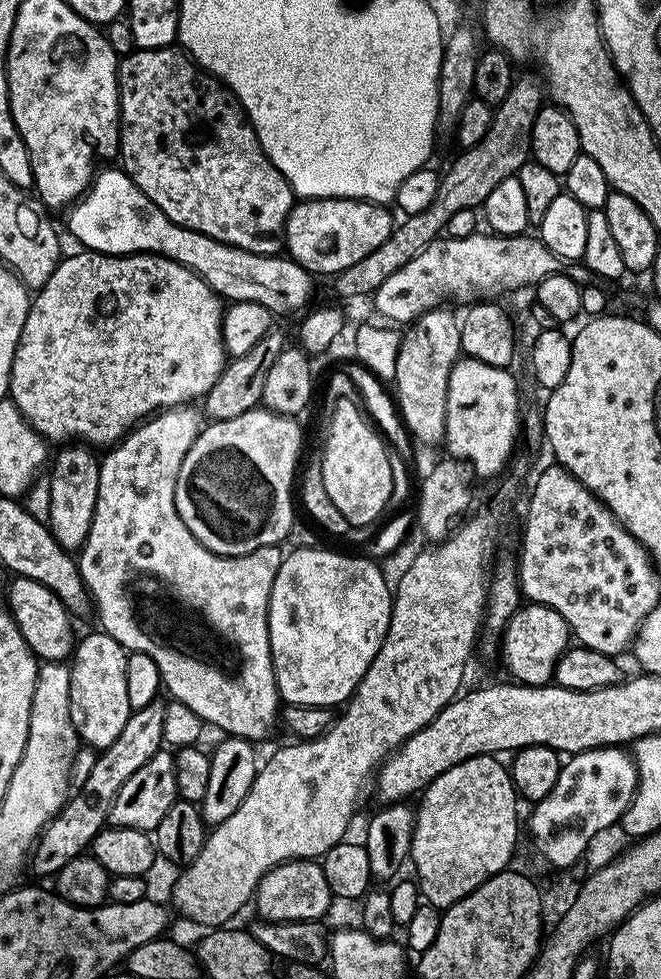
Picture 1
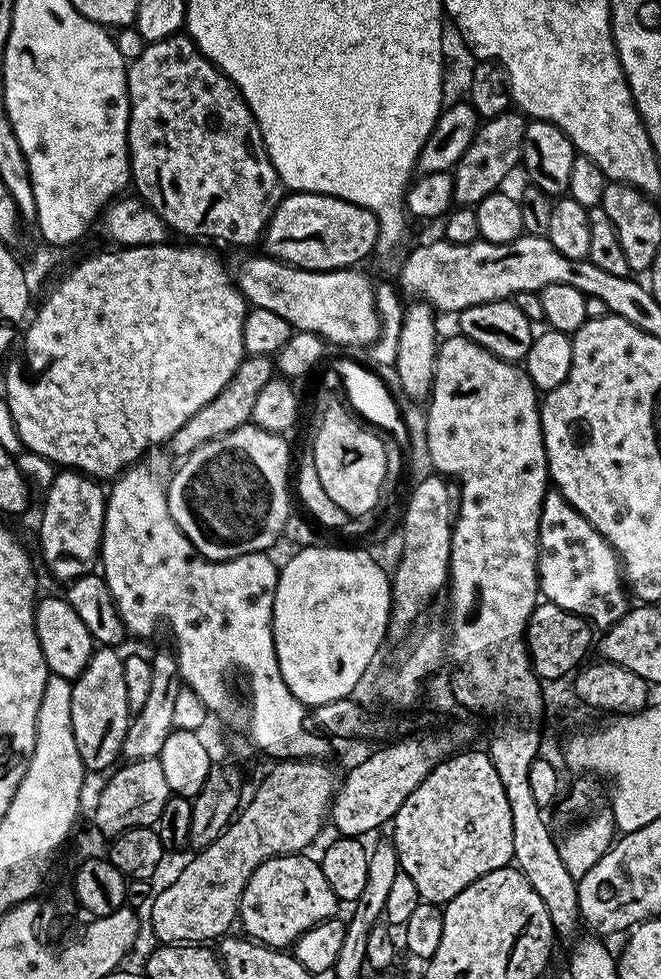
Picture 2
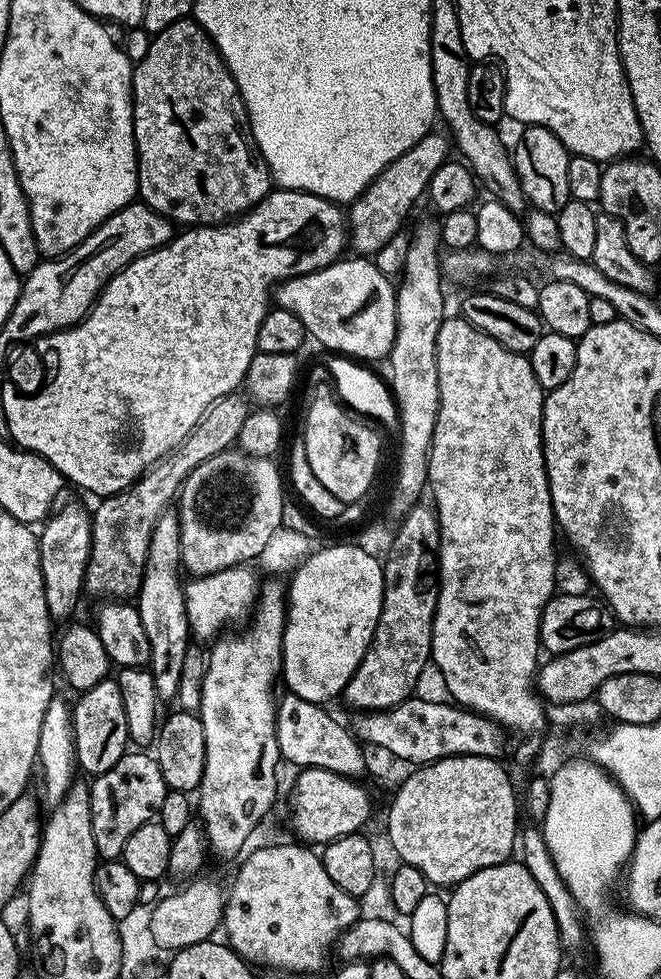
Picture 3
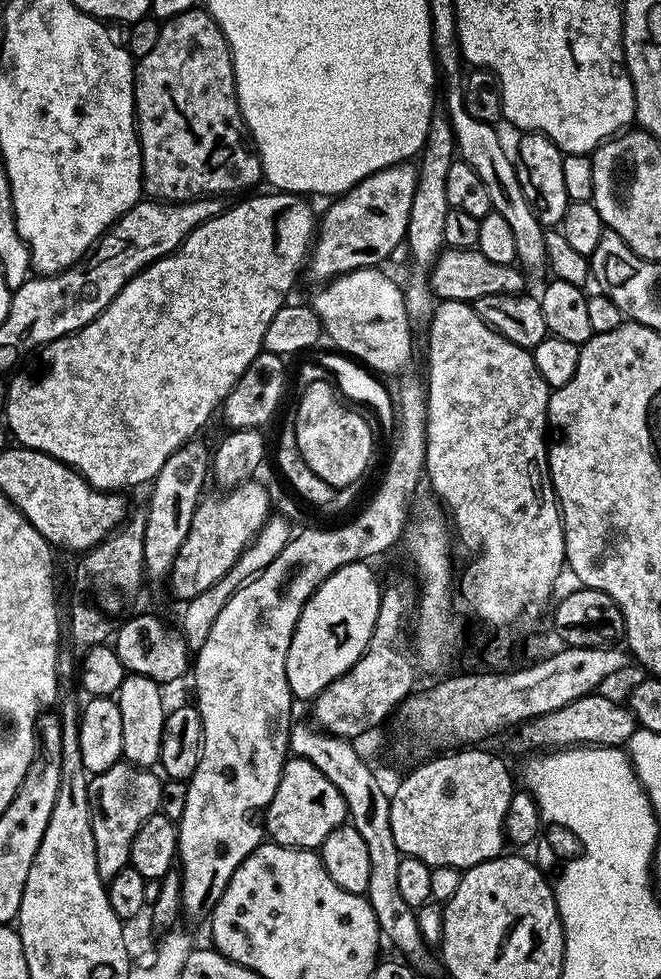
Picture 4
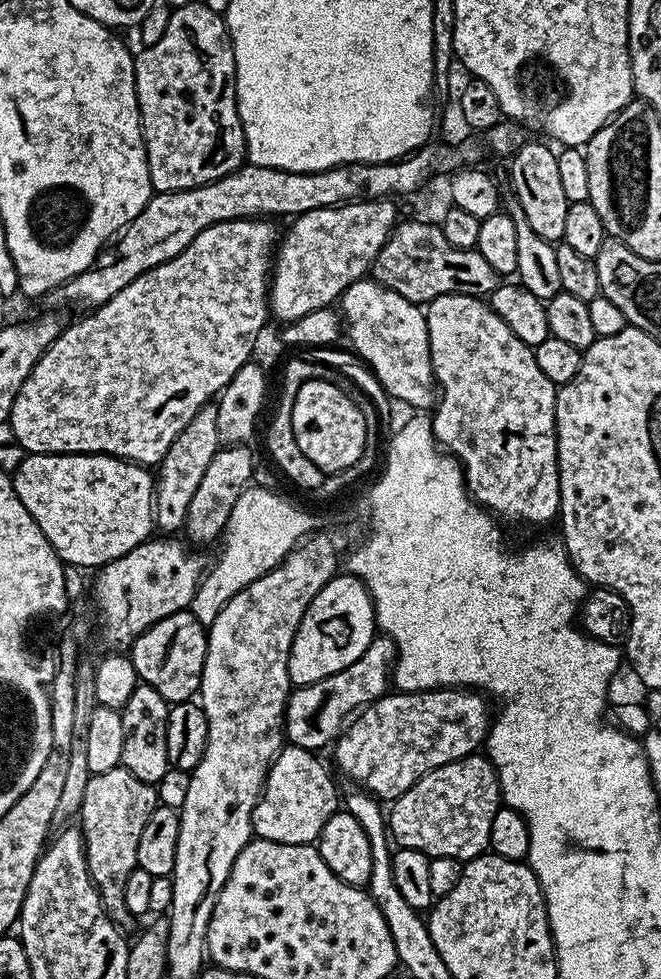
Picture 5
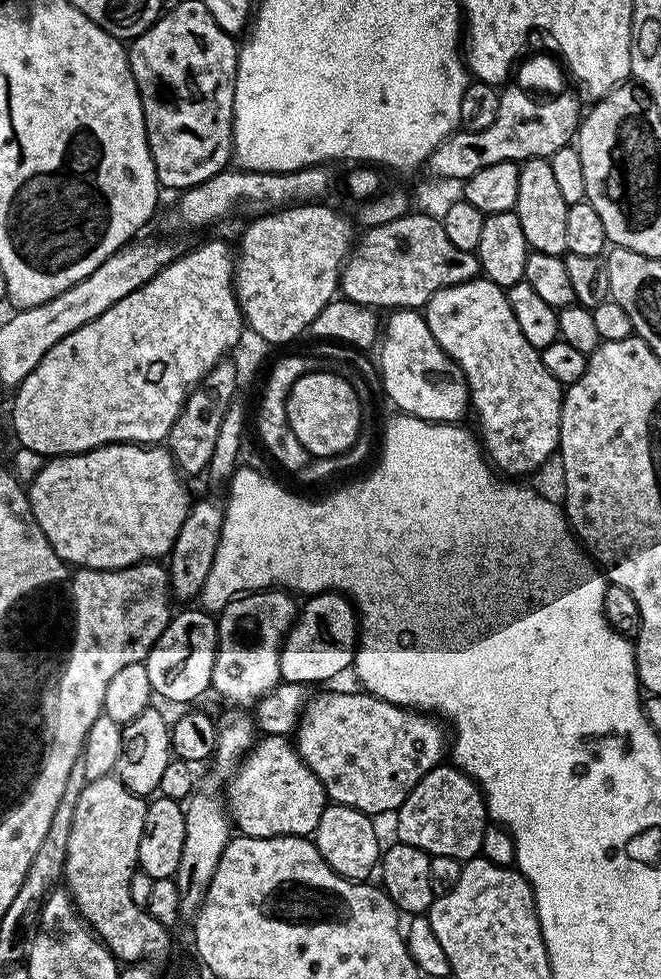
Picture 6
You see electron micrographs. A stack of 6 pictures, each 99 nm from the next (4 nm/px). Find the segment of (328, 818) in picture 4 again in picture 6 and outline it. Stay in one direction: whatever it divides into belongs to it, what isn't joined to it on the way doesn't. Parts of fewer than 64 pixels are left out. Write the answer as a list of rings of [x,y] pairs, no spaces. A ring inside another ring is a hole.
[[[265,735],[260,739],[257,739],[249,748],[248,755],[240,761],[227,781],[226,811],[231,823],[246,836],[257,836],[258,838],[270,838],[271,836],[311,837],[315,833],[326,807],[322,782],[313,774],[310,766],[306,766],[306,762],[296,751],[291,739],[270,735]]]

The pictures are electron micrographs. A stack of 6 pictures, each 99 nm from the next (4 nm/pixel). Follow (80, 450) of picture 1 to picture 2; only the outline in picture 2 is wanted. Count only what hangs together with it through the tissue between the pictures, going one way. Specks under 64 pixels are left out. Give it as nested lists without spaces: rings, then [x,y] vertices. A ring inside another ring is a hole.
[[[60,470],[57,471],[57,476],[53,478],[52,485],[48,488],[48,493],[44,496],[44,509],[40,512],[40,552],[44,555],[44,564],[57,576],[60,580],[65,582],[71,582],[73,580],[79,580],[81,576],[87,576],[93,571],[92,563],[97,563],[98,557],[101,555],[101,544],[103,542],[103,530],[104,530],[104,512],[106,492],[97,481],[75,471],[75,470]]]

